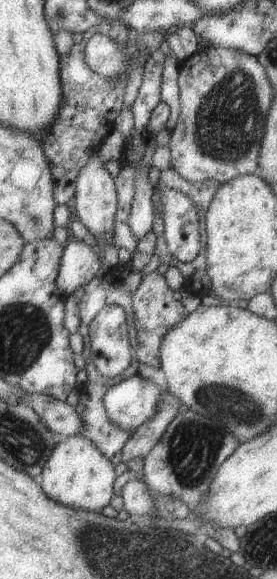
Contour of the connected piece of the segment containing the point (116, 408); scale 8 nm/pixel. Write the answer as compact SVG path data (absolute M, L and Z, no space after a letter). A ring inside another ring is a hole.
M138 373L122 377L106 391L103 402L114 426L125 432L135 432L156 413L161 397L161 385Z

